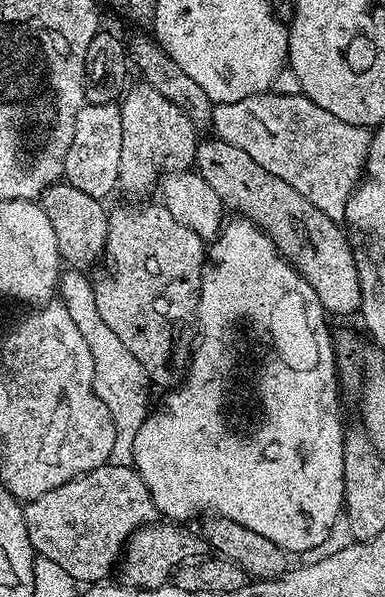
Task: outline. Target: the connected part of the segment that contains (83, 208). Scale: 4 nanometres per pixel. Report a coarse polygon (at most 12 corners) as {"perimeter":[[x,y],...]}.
{"perimeter":[[67,182],[39,203],[73,270],[105,255],[109,212]]}

